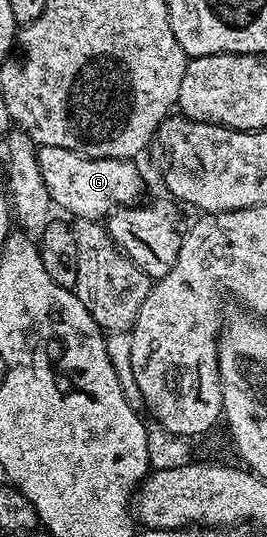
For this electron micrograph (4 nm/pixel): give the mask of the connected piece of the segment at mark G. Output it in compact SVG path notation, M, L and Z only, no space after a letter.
M43 146L38 149L39 169L43 174L52 205L66 210L74 219L104 219L115 208L129 208L140 203L141 174L137 162L128 158L82 158L67 148Z

